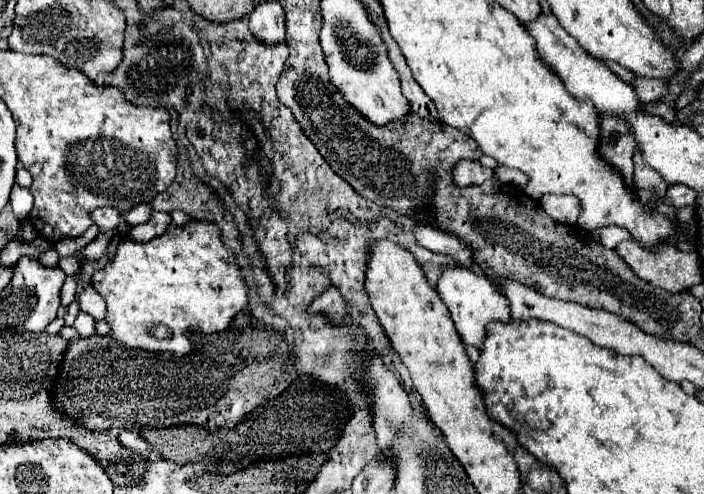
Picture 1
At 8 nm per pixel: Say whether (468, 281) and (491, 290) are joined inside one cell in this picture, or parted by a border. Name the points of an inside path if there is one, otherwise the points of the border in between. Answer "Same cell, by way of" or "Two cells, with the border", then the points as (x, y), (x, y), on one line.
Same cell, by way of (480, 288)

